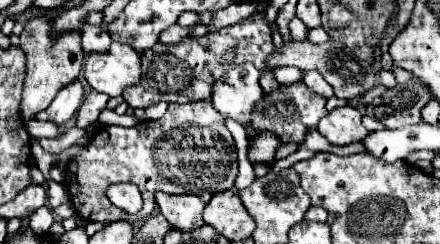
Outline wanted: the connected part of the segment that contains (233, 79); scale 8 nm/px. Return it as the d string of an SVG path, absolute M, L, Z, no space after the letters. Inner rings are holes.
M252 63L236 65L230 73L216 81L212 89L214 109L220 115L240 123L244 129L250 129L252 111L264 97L258 77L260 73Z

